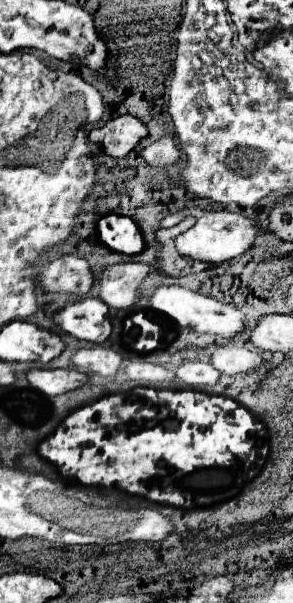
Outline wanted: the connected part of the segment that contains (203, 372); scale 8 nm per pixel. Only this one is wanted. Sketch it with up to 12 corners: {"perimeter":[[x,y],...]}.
{"perimeter":[[184,362],[176,378],[190,388],[216,384],[208,362]]}

